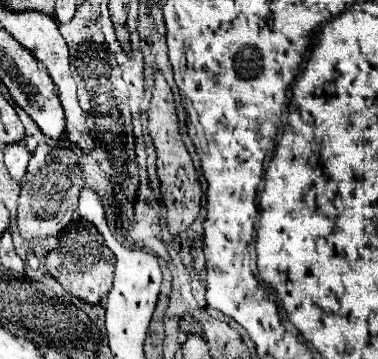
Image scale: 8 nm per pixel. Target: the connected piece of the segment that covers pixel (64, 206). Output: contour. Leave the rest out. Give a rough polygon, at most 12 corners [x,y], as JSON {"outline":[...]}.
{"outline":[[46,139],[18,199],[24,239],[58,235],[84,189],[80,147]]}

